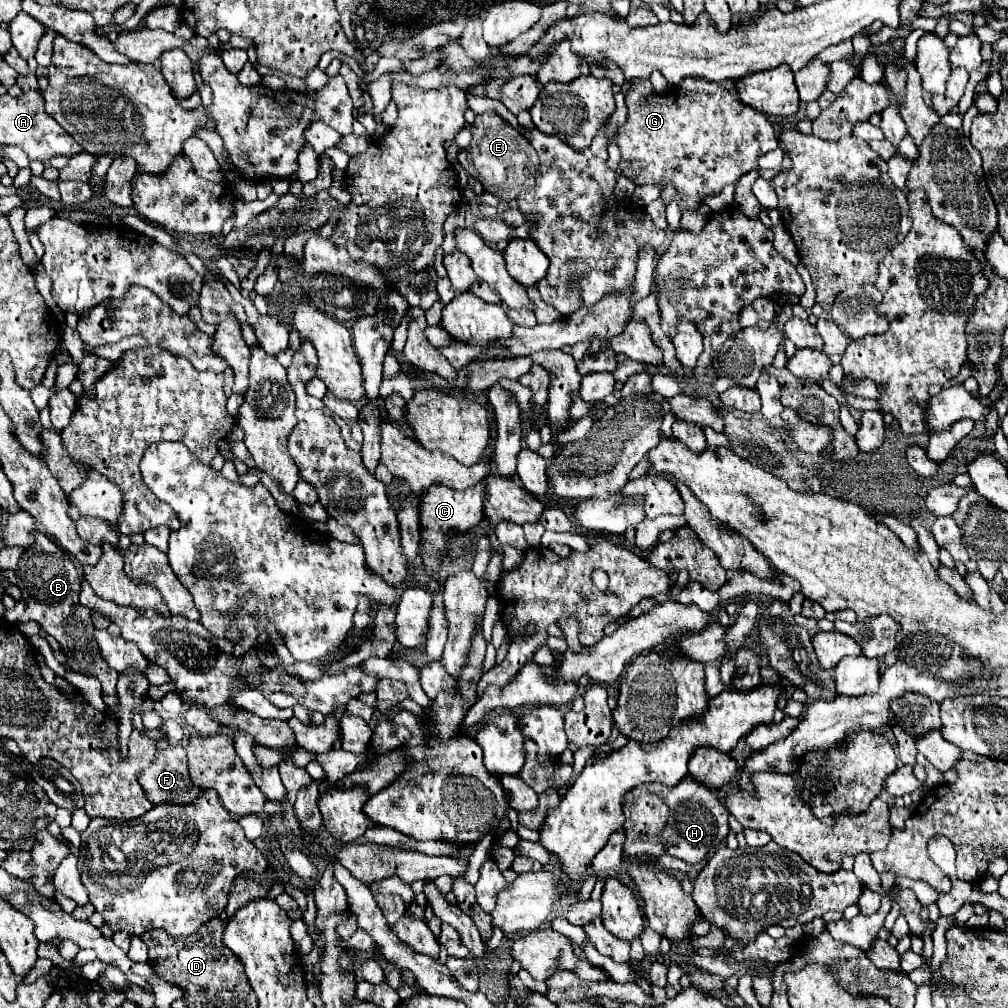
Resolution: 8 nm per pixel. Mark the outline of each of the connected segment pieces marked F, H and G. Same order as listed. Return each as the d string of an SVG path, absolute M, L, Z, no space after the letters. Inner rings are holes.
M167 746L157 754L155 762L141 772L139 782L153 804L191 804L199 796L197 788L187 772L187 760L183 746Z
M685 778L667 788L663 784L643 784L625 794L629 808L625 820L625 854L677 856L687 864L699 864L709 850L715 850L729 834L729 810L713 796L713 790ZM631 804L631 806L629 806Z
M689 78L667 94L657 94L649 80L633 80L631 90L625 96L629 116L617 134L617 144L621 148L619 170L625 168L627 160L639 160L645 166L643 176L637 184L663 182L665 188L661 198L671 202L675 196L683 198L683 208L699 208L701 198L721 192L725 184L735 184L743 174L759 168L757 158L777 148L777 138L773 136L771 122L757 110L745 106L735 94L717 82Z

